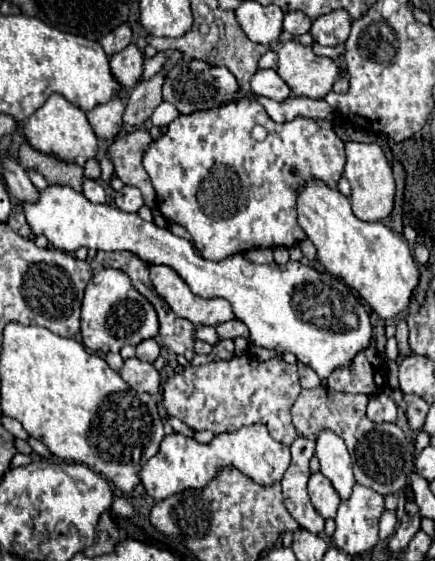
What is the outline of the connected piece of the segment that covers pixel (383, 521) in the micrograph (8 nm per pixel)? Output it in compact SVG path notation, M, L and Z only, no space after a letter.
M386 509L381 515L378 523L380 539L388 539L394 533L396 525L396 511Z

